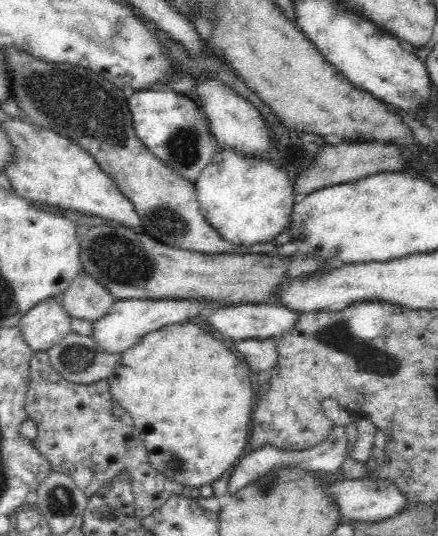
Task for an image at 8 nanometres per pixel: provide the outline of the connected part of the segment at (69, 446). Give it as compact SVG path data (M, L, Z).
M46 351L34 352L28 374L30 382L26 393L25 411L29 416L28 419L37 424L37 437L32 440L33 446L50 461L53 472L69 475L79 489L83 490L87 499L93 497L99 489L109 487L115 481L115 477L128 475L132 486L135 515L141 519L155 513L171 496L181 496L185 486L167 479L163 473L151 468L141 433L135 428L133 419L123 407L113 400L107 380L85 385L64 380L51 368Z

